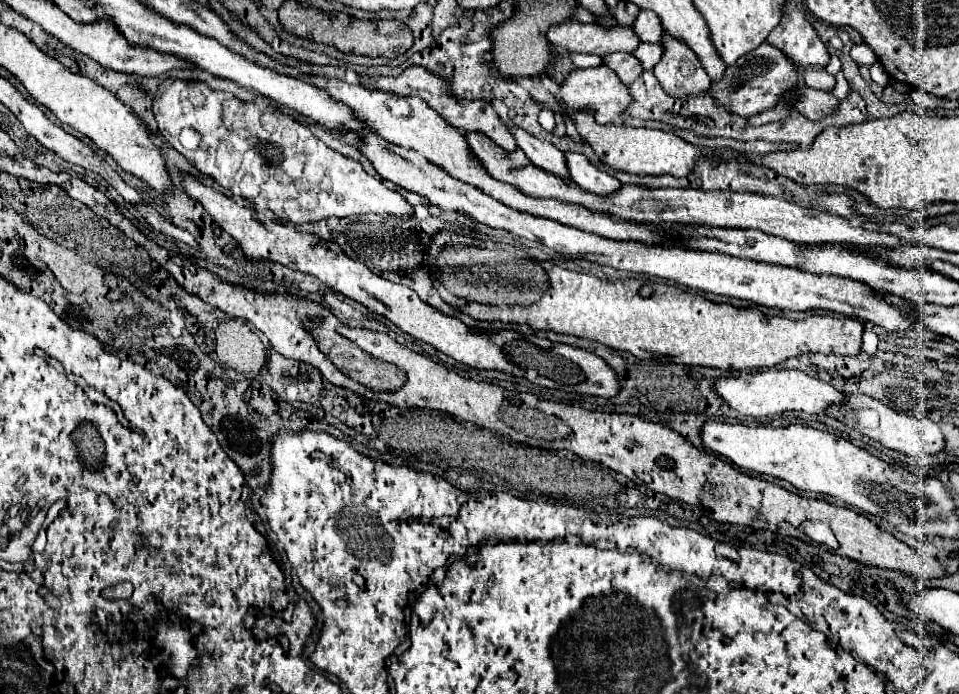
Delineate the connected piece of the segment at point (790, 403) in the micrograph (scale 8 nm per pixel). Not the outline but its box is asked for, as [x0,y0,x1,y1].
[713,369,845,417]

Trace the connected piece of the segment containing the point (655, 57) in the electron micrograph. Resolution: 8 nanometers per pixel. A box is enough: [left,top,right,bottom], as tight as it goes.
[633,43,661,69]

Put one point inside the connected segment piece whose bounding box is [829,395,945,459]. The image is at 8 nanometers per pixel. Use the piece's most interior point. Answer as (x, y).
(917, 437)

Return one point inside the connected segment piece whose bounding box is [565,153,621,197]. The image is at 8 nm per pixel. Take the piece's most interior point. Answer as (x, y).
(588, 177)

